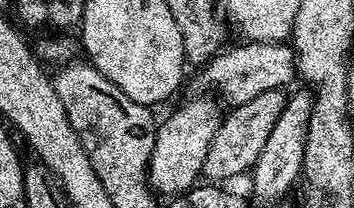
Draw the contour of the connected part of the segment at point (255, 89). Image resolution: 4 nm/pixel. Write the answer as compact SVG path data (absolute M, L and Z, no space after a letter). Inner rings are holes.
M250 40L242 44L244 46L235 46L232 50L224 49L205 67L208 84L215 86L216 92L225 101L231 102L232 107L253 100L253 96L259 96L261 92L287 88L287 85L297 78L297 53L294 45L286 41L253 42Z

